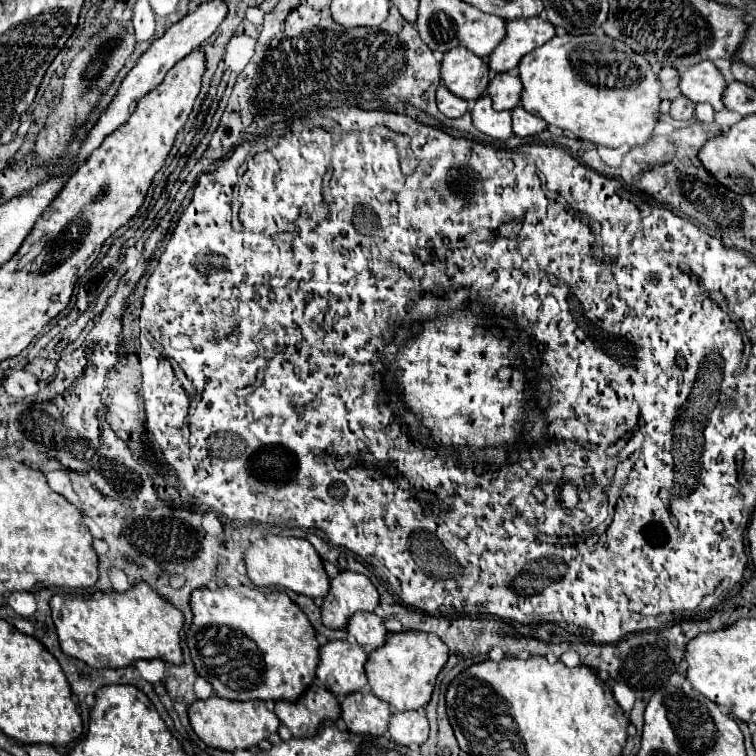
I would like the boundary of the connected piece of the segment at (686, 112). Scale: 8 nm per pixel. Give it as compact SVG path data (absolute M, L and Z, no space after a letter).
M679 95L677 99L671 101L671 109L669 115L677 121L691 121L693 119L693 103L689 103L689 99L685 99L683 95Z

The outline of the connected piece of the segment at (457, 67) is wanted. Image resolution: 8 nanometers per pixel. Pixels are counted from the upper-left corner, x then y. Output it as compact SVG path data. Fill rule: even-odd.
M455 47L443 55L441 81L453 95L473 101L487 89L489 67L481 57L465 47Z

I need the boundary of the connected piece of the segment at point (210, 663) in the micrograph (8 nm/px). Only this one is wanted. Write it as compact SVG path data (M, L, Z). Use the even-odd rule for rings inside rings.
M217 587L217 589L195 589L191 593L193 623L185 635L185 643L191 653L191 661L201 677L213 685L217 697L235 701L279 701L297 699L313 683L315 669L319 663L319 643L315 629L311 627L305 613L285 593L263 593L253 587Z

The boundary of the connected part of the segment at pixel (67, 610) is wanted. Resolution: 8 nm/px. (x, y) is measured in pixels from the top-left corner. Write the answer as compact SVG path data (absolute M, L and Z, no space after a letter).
M143 581L125 593L97 591L87 597L71 593L53 595L49 605L63 653L93 669L119 669L133 665L137 659L161 659L175 665L183 661L179 645L179 631L185 623L183 613Z

